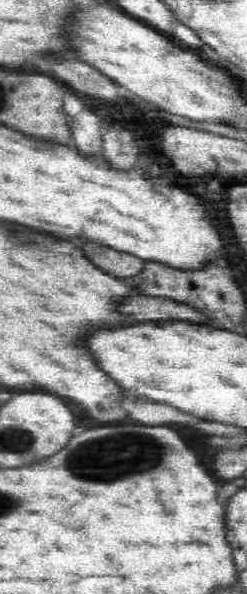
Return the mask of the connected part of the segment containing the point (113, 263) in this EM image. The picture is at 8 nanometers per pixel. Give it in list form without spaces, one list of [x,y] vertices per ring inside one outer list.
[[[100,242],[84,244],[84,254],[88,260],[96,262],[96,266],[100,266],[102,270],[108,270],[108,274],[116,277],[131,277],[144,268],[145,261],[142,258],[128,252],[114,250]]]

